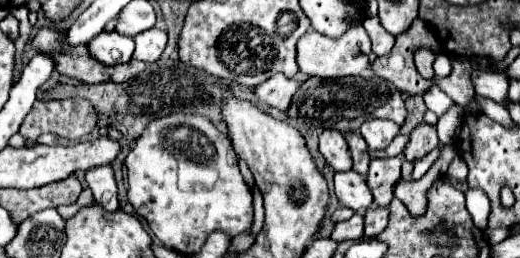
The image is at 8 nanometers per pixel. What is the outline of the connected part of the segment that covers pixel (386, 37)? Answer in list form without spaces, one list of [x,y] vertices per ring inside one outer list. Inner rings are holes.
[[[367,17],[367,19],[363,21],[363,27],[365,27],[367,35],[371,37],[373,53],[387,55],[387,51],[391,51],[391,47],[395,45],[395,37],[389,35],[389,33],[379,25],[379,19],[377,19],[377,17]]]

